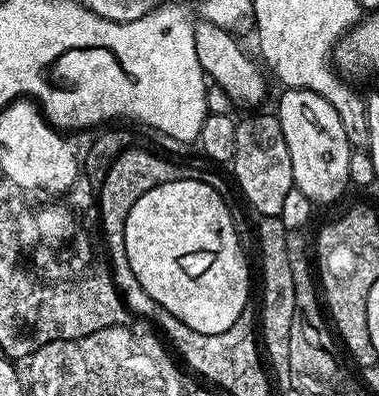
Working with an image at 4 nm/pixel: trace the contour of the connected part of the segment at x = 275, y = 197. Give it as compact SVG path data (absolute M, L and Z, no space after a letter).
M258 111L258 116L245 116L237 120L235 130L235 154L231 161L233 176L245 195L244 203L257 211L258 217L278 216L283 210L283 201L293 186L291 154L283 138L276 115Z

